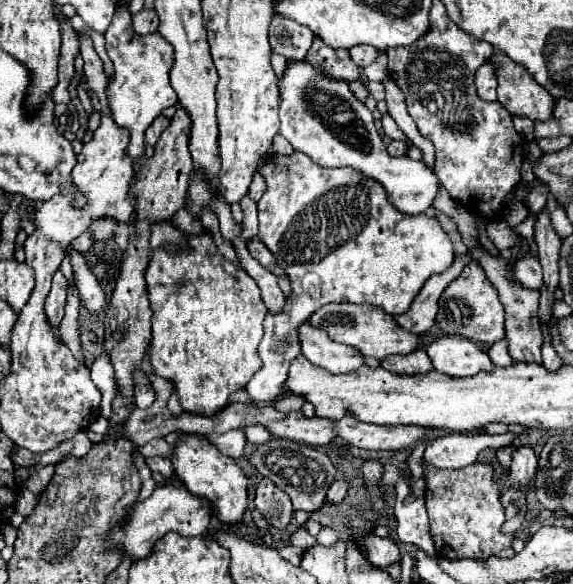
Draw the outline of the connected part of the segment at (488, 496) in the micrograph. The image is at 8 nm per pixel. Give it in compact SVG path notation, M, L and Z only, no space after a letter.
M421 459L423 479L427 483L427 513L431 535L439 557L447 559L487 559L487 557L513 557L515 533L503 533L505 509L501 507L501 481L493 465L473 463L463 469L435 469Z

